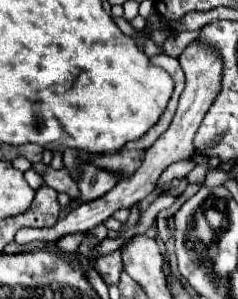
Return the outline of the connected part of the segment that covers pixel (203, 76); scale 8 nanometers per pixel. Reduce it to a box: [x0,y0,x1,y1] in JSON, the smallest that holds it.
[16,43,222,245]

